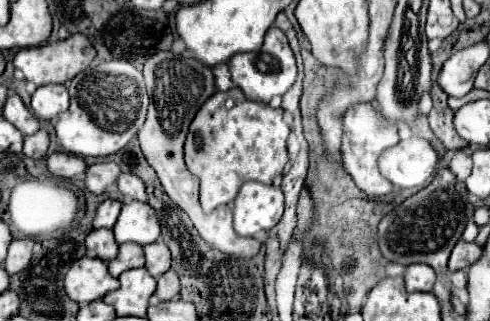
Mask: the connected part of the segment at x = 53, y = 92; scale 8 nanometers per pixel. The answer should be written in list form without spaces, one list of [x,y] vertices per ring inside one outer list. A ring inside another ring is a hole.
[[[47,84],[33,92],[31,110],[37,118],[55,120],[57,114],[69,108],[69,92],[63,84]]]

